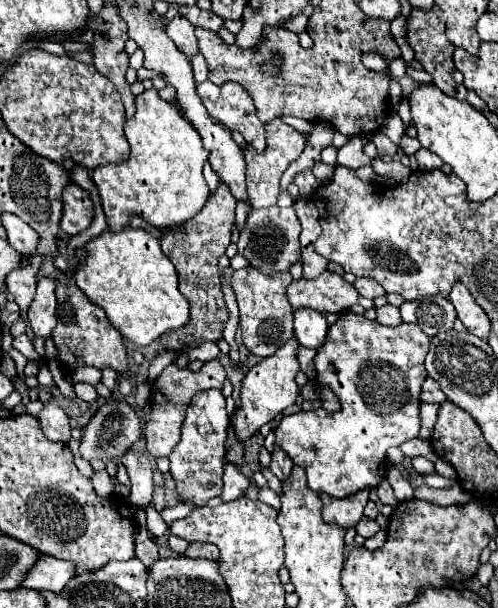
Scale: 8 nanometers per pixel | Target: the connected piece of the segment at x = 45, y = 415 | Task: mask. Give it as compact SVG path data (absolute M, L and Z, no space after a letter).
M46 403L38 415L38 421L48 439L62 441L62 443L68 443L72 439L70 437L70 419L56 403Z

